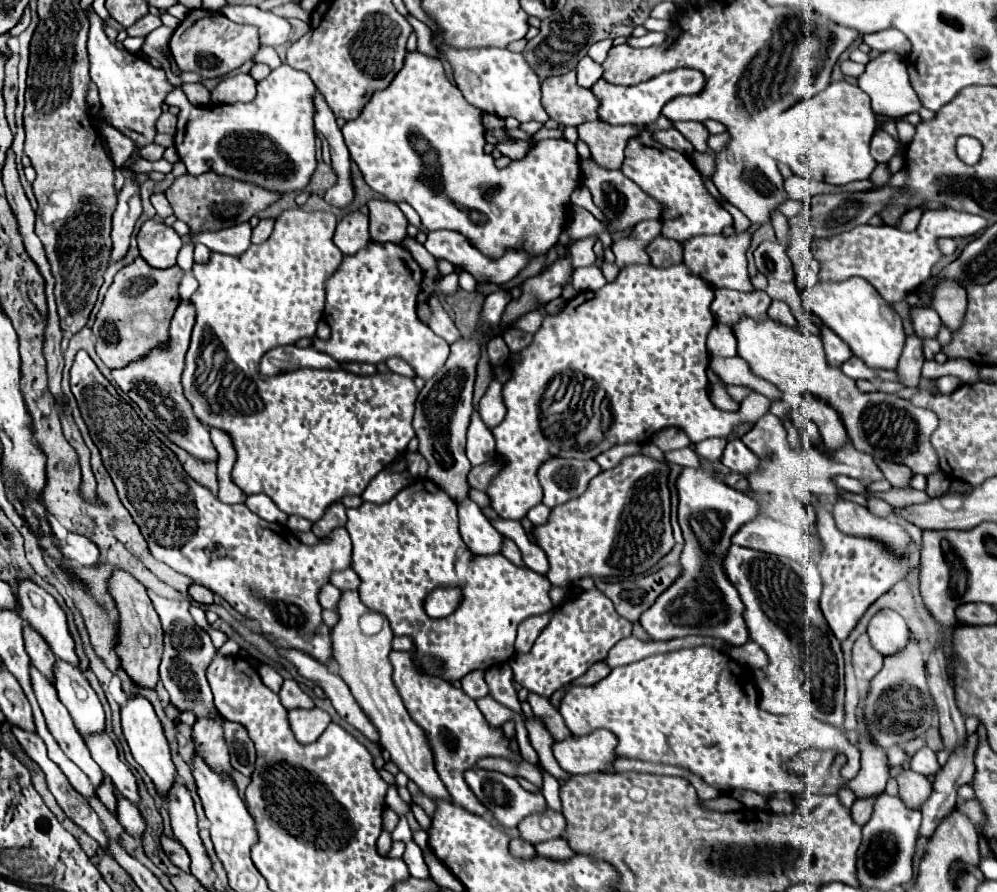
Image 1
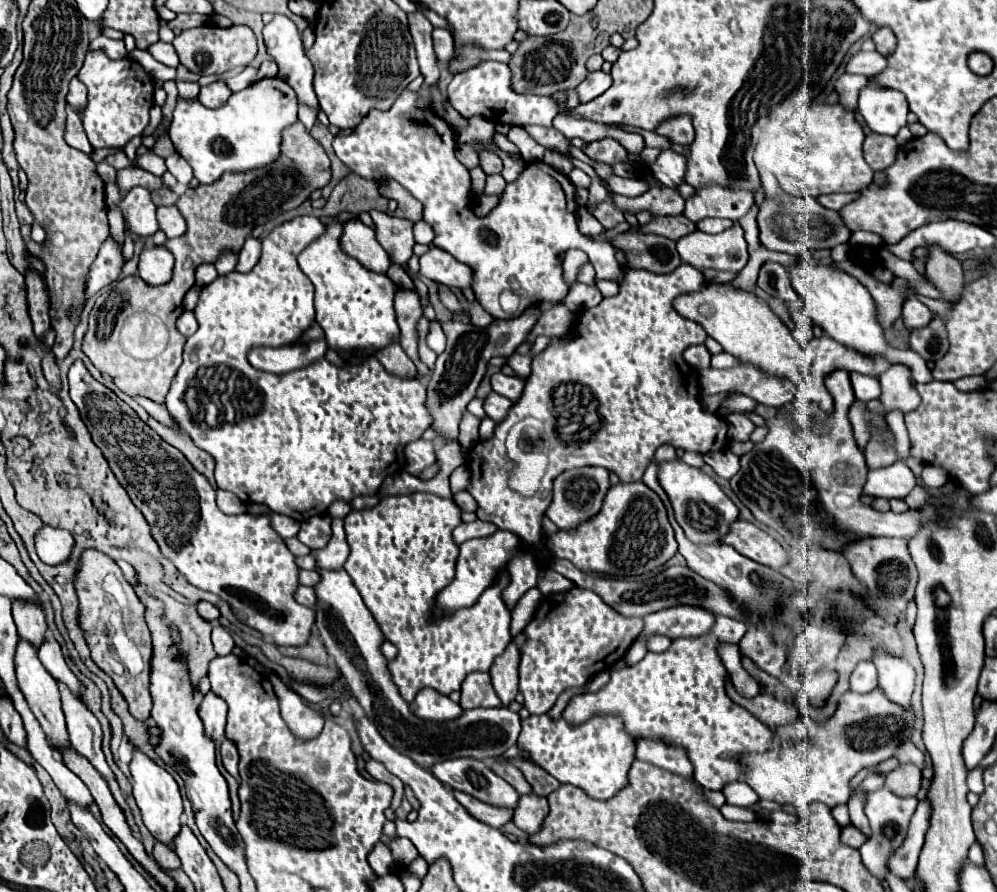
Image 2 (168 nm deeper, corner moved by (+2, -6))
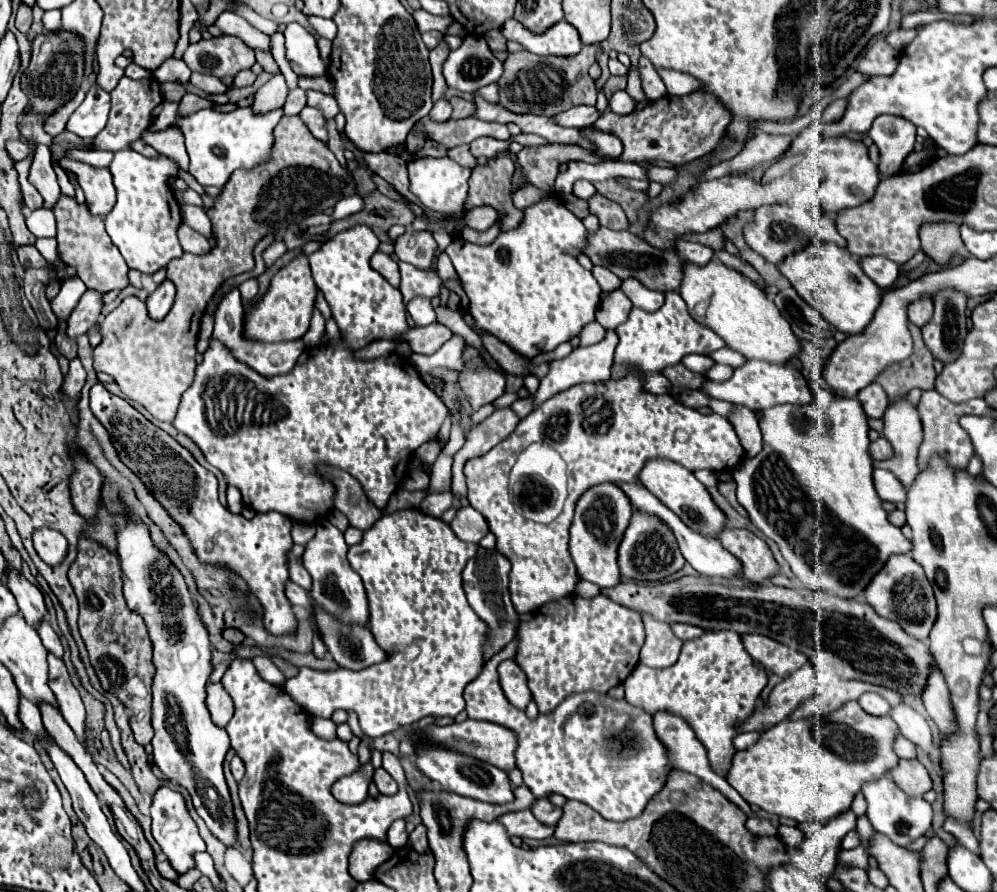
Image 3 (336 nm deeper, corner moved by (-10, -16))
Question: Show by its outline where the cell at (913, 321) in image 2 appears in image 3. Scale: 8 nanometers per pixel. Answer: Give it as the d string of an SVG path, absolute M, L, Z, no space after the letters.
M922 298L922 300L912 302L908 306L908 318L918 328L922 328L924 324L928 324L932 320L932 314L934 314L934 306L932 306L930 298Z

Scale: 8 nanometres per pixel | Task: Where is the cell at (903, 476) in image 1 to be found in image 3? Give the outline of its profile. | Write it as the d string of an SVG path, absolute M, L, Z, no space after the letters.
M880 436L876 442L870 444L870 454L874 460L888 460L894 456L894 450L892 444L884 436Z

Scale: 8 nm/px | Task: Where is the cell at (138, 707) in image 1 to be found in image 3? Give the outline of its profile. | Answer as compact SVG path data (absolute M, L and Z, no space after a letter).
M160 786L154 792L152 806L150 806L150 816L152 816L152 836L154 836L154 840L160 844L162 852L168 856L174 870L178 874L184 874L188 868L194 866L194 854L206 850L206 844L198 834L198 826L192 820L188 808L186 808L184 796L180 792L176 792L176 790Z

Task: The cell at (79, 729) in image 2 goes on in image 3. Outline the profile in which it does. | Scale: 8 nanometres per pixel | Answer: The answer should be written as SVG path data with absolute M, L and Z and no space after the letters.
M50 654L48 656L48 666L50 666L52 692L58 698L60 712L62 712L64 720L68 722L68 726L74 730L76 738L86 746L88 726L86 726L86 708L84 708L84 702L82 702L78 690L74 688L64 662L56 660L56 656Z

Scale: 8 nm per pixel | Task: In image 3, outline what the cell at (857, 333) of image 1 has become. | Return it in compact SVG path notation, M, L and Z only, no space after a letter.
M820 240L812 242L808 248L784 260L778 270L790 280L796 292L826 318L826 322L848 336L862 334L880 306L880 288L864 274L858 258L852 256L846 248L838 248L836 244Z

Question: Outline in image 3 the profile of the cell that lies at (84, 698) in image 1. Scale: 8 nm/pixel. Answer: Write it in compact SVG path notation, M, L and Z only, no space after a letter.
M46 622L46 624L40 624L40 628L36 630L38 634L40 634L40 638L42 638L42 644L46 646L46 650L50 652L50 654L54 654L56 658L62 658L64 656L64 648L62 648L62 644L60 644L60 638L58 638L58 634L52 630L52 626Z

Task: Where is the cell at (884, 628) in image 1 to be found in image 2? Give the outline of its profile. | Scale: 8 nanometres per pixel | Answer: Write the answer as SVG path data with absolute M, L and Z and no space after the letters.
M876 652L874 656L874 666L878 668L880 682L878 688L884 690L890 702L896 702L898 706L908 706L912 704L910 696L914 690L914 668L904 660L904 658L894 658L890 654Z

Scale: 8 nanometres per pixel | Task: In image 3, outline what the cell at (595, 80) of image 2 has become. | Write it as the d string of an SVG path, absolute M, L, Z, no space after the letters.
M624 90L622 92L614 92L612 98L608 100L608 110L612 110L614 114L620 114L620 116L630 114L634 110L634 106L636 106L636 102Z

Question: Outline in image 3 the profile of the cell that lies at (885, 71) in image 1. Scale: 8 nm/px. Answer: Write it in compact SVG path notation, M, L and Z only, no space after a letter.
M882 114L874 120L868 136L880 148L882 162L878 172L884 178L884 176L898 174L902 170L906 156L914 150L916 126L902 116Z

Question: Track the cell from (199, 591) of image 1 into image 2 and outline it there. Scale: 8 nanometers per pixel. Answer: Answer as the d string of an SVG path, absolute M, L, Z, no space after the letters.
M198 602L196 610L198 610L198 614L200 614L204 620L208 620L208 622L212 622L212 620L218 620L218 618L220 618L218 608L216 608L216 606L212 606L212 604L208 604L208 602Z

